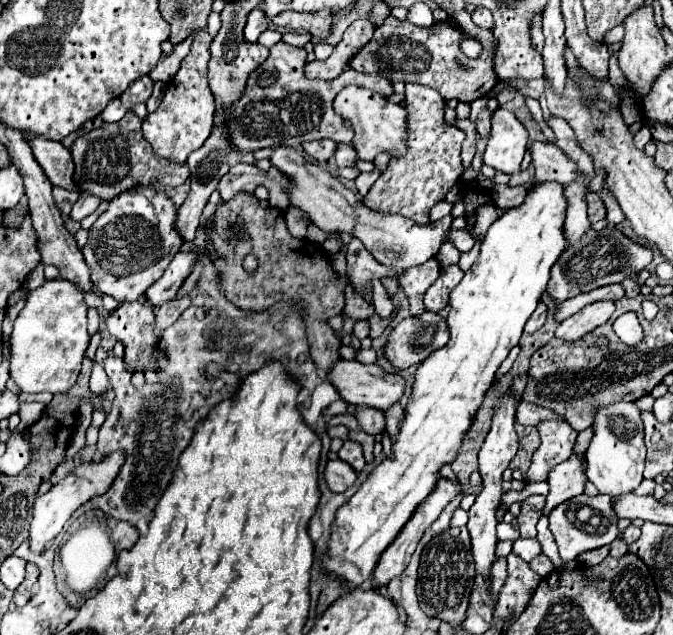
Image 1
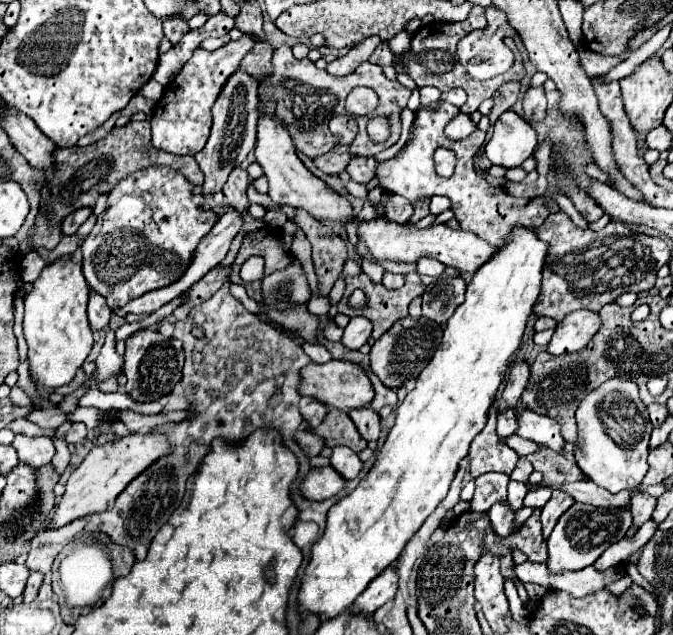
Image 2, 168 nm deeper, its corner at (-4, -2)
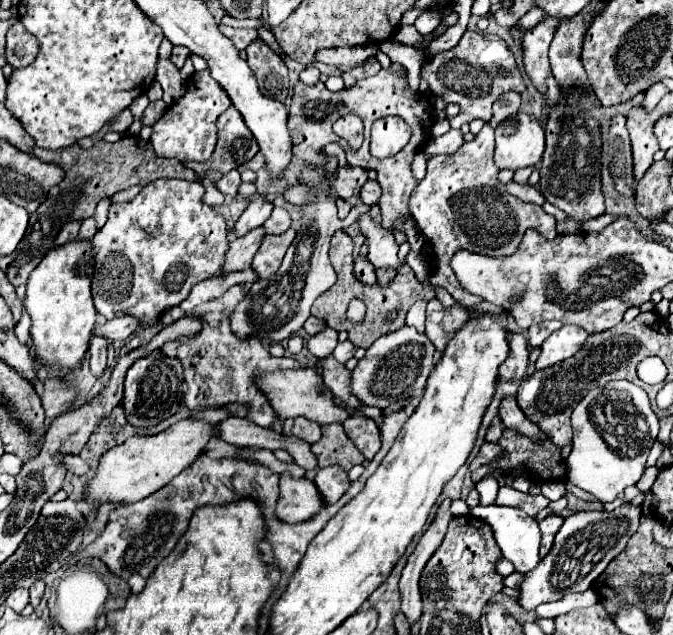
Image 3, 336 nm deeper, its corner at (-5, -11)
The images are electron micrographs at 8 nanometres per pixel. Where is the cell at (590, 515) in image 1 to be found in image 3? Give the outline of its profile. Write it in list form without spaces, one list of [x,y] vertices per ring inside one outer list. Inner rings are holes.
[[[624,502],[612,512],[576,512],[568,516],[558,530],[548,556],[544,556],[544,560],[540,560],[540,564],[526,574],[524,584],[518,586],[520,604],[526,610],[534,610],[542,602],[552,602],[562,598],[564,594],[584,592],[586,588],[590,588],[600,572],[604,572],[604,568],[610,564],[612,556],[626,548],[630,536],[640,524],[640,516],[640,506],[632,502]]]

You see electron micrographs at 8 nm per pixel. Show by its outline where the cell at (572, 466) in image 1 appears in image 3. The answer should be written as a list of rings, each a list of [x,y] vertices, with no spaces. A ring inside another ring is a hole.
[[[550,514],[550,516],[546,516],[546,518],[540,522],[540,532],[542,532],[540,556],[542,556],[542,558],[550,552],[552,542],[554,542],[554,536],[556,536],[556,532],[560,530],[562,522],[564,522],[564,518],[562,518],[562,516],[558,516],[558,514]]]

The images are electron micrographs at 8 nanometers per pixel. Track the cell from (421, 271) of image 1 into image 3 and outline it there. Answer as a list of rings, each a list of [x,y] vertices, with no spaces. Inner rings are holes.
[[[416,301],[406,315],[406,325],[414,326],[418,332],[425,333],[426,307],[426,301]]]

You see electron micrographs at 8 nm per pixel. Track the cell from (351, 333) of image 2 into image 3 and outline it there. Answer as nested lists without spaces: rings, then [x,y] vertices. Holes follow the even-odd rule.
[[[346,340],[346,342],[340,342],[340,344],[336,346],[336,350],[334,350],[334,358],[336,358],[338,362],[346,364],[346,362],[354,356],[354,352],[356,352],[356,346],[354,346],[350,340]]]

